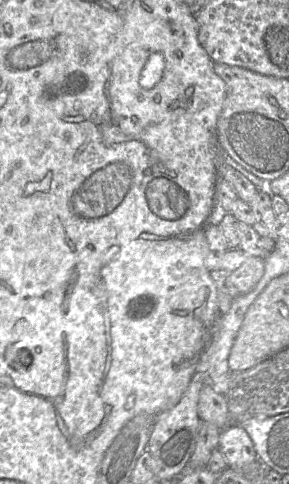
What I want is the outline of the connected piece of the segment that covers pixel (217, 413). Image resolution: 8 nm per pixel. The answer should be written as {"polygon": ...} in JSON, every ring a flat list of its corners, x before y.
{"polygon":[[207,381,200,391,198,414,202,421,211,422,220,430,234,424,231,422,225,397,217,393]]}

